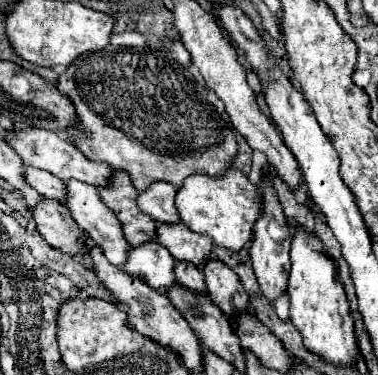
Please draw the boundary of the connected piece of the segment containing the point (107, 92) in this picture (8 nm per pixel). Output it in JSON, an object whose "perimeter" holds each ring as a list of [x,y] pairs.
{"perimeter":[[[109,44],[101,52],[87,52],[73,60],[59,76],[57,86],[77,110],[79,124],[67,128],[73,144],[89,160],[105,162],[113,170],[121,168],[113,172],[109,188],[97,190],[103,204],[115,212],[131,246],[149,242],[155,236],[155,220],[135,204],[137,190],[145,190],[155,180],[165,180],[179,188],[185,176],[197,172],[219,176],[237,154],[235,134],[229,130],[227,118],[219,116],[211,104],[207,88],[161,50]]]}

